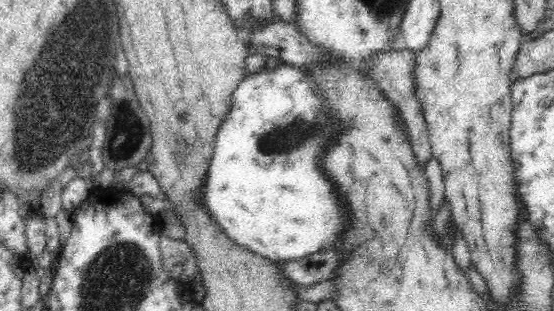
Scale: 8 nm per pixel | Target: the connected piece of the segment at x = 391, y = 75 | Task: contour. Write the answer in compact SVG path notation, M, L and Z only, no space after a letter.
M387 50L382 54L377 54L377 57L371 61L371 78L375 80L376 84L382 89L394 104L410 137L411 146L413 146L414 154L420 165L425 166L427 161L431 159L433 150L431 146L431 138L429 138L429 127L427 125L426 117L422 112L422 105L420 99L417 99L416 85L414 82L415 71L417 71L417 52L413 50Z

